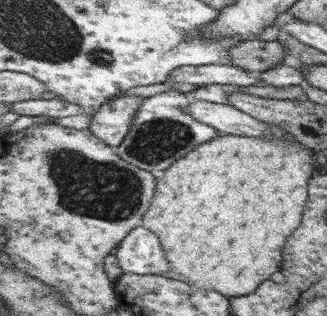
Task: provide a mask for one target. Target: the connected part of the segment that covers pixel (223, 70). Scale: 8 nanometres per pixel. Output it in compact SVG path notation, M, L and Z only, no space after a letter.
M185 65L172 70L168 78L177 84L190 84L201 87L210 84L234 84L235 86L255 86L264 84L257 77L256 72L241 70L235 66L227 65Z

